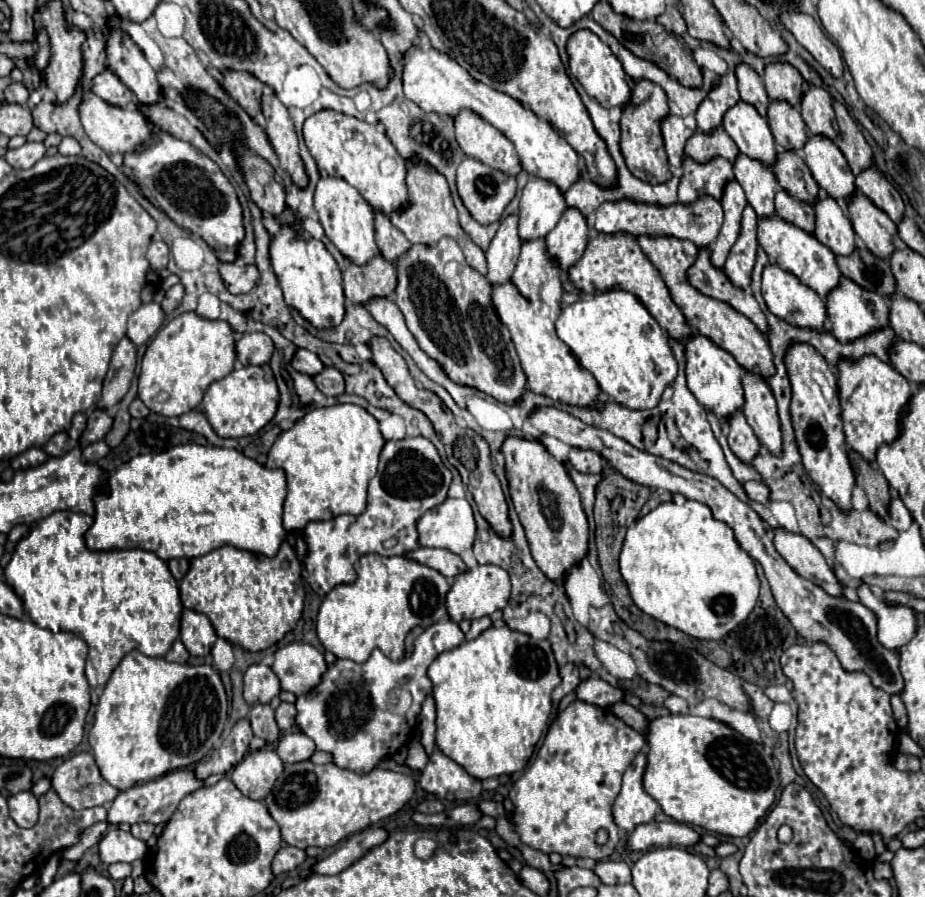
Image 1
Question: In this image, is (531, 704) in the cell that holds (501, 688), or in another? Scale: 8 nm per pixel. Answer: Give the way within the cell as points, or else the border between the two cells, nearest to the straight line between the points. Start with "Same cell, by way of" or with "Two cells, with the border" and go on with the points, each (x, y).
Same cell, by way of (523, 715)

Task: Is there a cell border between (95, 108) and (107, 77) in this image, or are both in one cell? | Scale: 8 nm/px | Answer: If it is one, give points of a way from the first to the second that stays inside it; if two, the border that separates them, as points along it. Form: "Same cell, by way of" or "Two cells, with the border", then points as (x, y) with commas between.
Two cells, with the border (90, 90), (109, 105), (118, 106), (118, 108), (130, 107)

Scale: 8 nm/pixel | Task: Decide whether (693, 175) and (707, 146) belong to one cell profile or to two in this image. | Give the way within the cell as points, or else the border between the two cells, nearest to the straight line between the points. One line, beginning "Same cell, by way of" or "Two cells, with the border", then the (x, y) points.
Two cells, with the border (687, 157), (700, 164), (706, 164), (706, 162), (711, 162), (714, 158), (722, 157), (729, 160), (733, 165)

